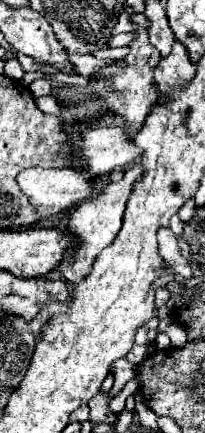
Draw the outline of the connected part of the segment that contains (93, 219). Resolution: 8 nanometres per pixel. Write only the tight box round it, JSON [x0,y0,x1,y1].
[60,165,144,285]

